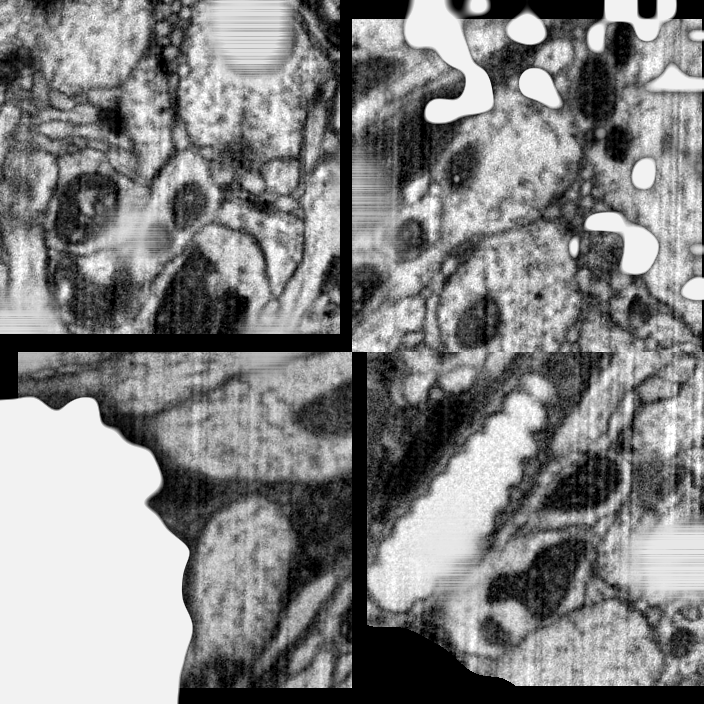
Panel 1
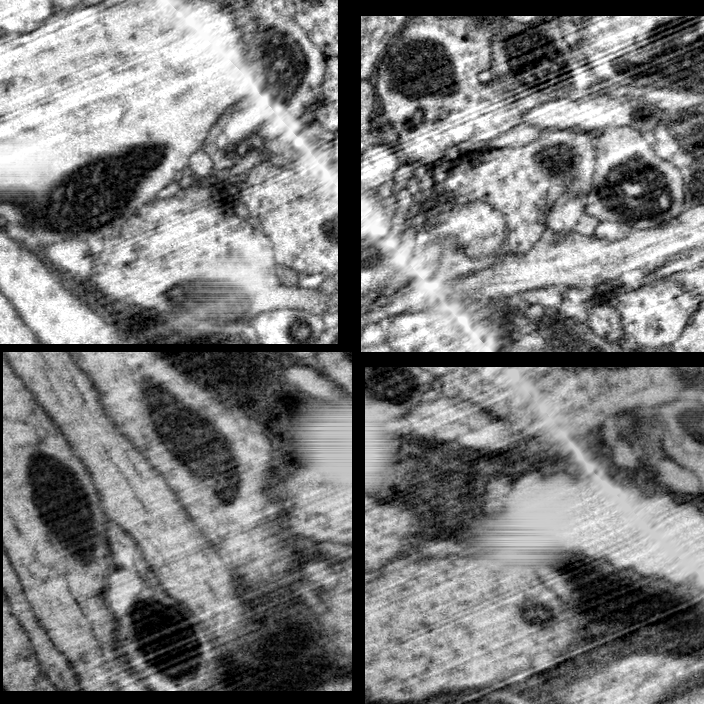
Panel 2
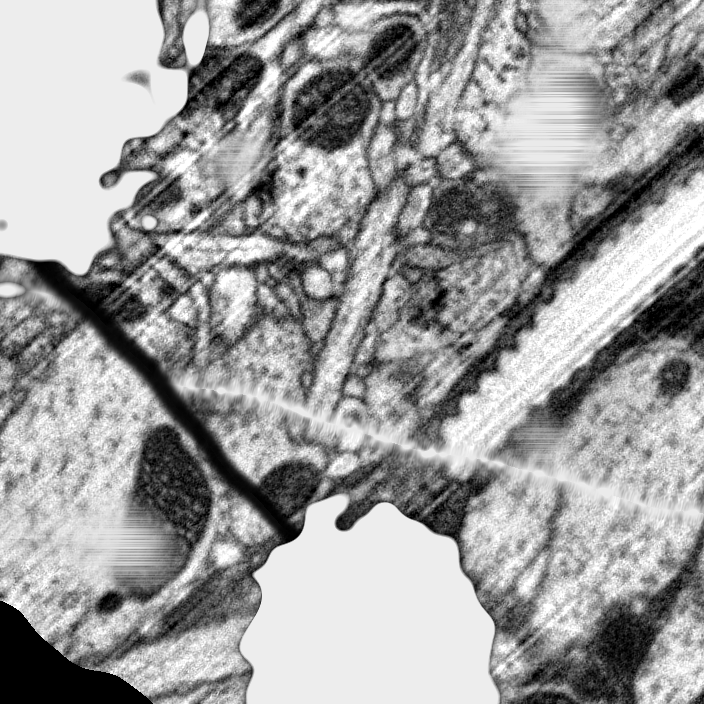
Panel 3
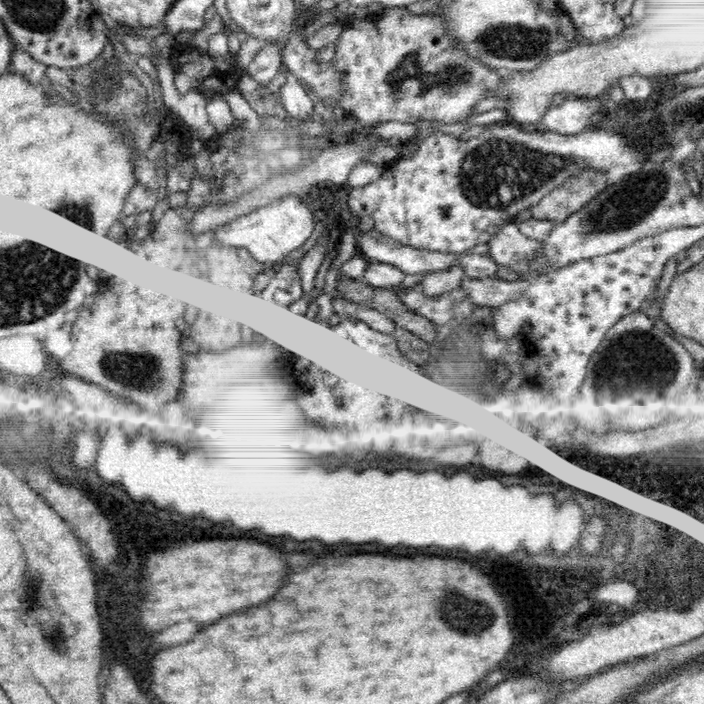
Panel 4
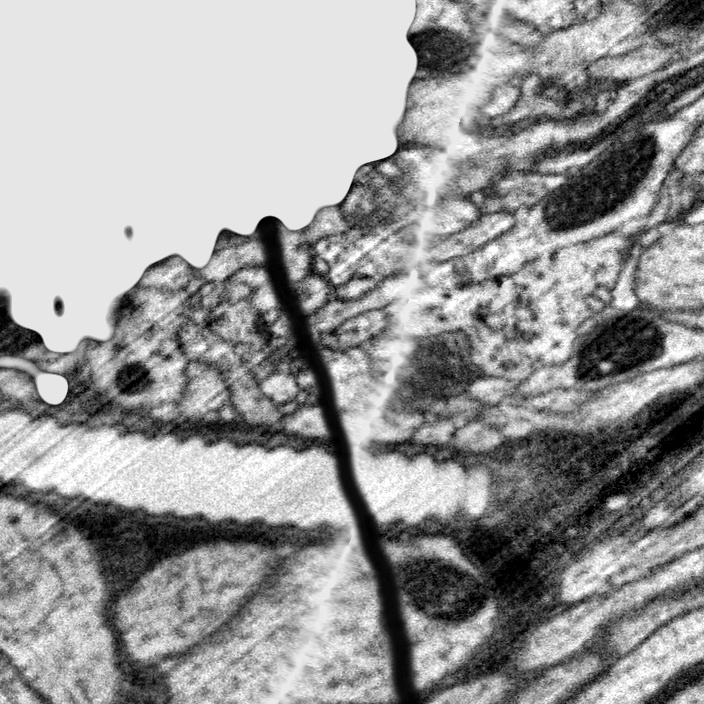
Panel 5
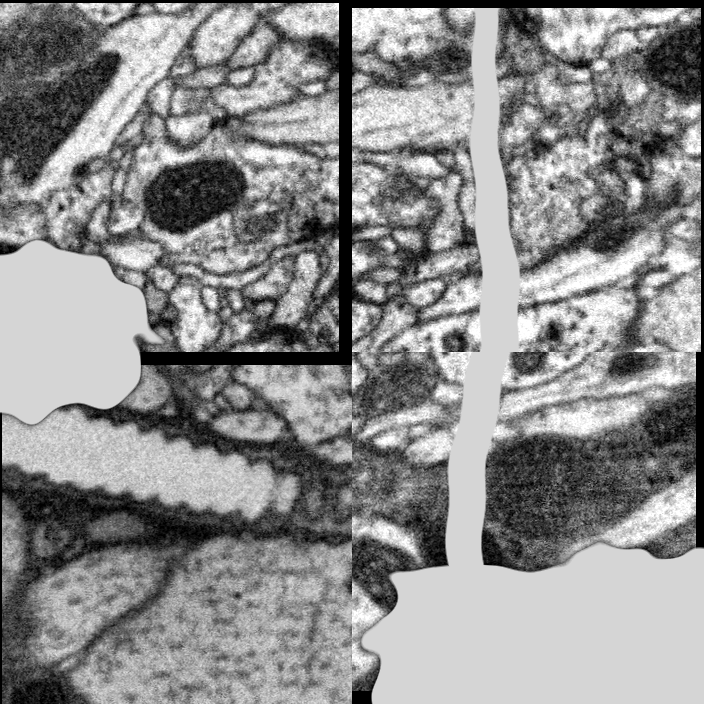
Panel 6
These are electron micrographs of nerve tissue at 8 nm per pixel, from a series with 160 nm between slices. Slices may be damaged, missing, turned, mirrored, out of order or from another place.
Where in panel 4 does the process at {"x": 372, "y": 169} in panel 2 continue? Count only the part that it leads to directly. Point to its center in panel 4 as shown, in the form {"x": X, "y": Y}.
{"x": 271, "y": 233}

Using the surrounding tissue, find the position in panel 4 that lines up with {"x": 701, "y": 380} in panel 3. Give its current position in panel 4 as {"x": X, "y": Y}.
{"x": 499, "y": 645}

